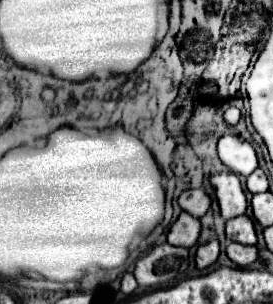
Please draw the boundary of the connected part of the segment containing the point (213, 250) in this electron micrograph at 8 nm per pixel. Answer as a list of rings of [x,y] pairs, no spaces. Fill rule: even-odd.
[[[217,239],[201,245],[201,247],[197,249],[197,255],[195,255],[197,269],[207,269],[207,267],[211,267],[211,265],[217,261],[217,257],[219,257],[219,241],[217,241]]]

